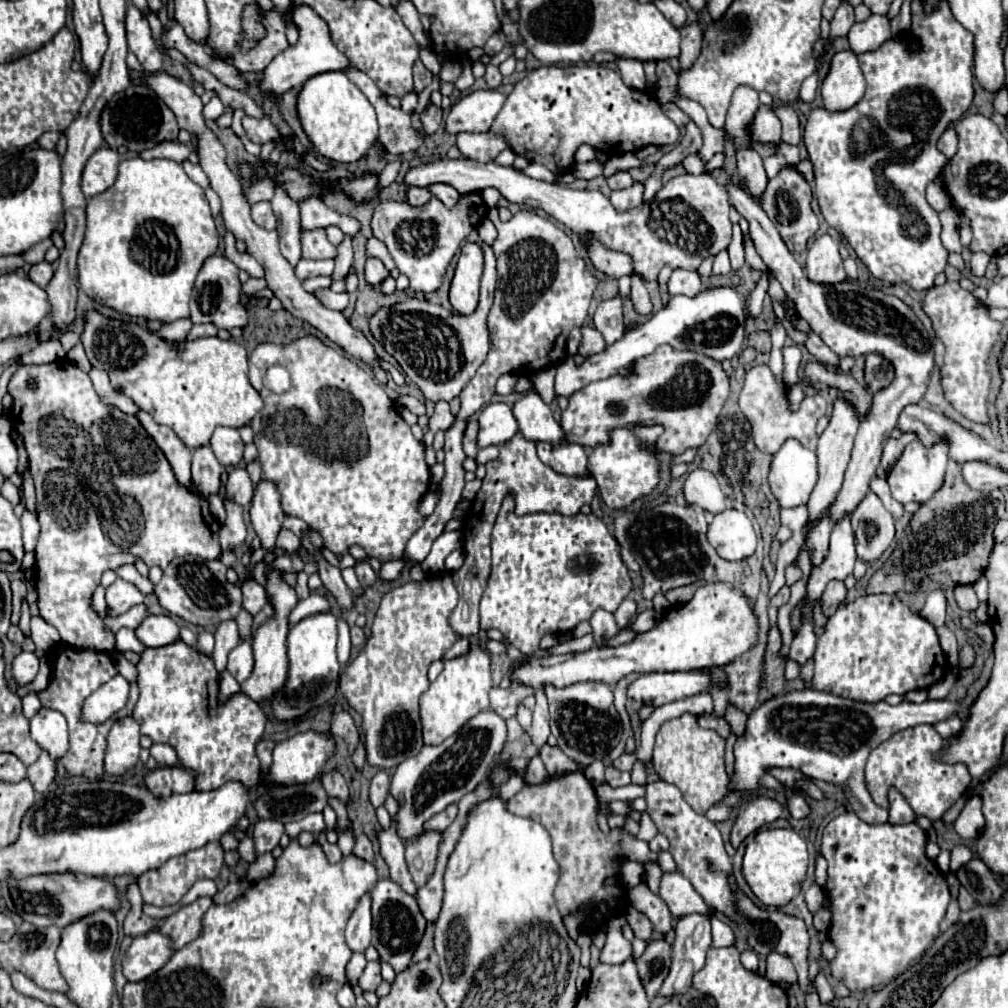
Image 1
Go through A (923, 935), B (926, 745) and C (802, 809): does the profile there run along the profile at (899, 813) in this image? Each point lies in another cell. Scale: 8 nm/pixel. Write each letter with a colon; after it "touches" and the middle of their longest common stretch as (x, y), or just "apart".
A: touches (900, 824)
B: touches (900, 795)
C: apart

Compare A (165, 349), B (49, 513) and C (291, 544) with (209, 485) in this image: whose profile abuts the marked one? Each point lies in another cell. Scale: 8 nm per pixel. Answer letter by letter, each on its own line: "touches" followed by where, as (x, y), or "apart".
A: touches (200, 446)
B: touches (198, 494)
C: apart

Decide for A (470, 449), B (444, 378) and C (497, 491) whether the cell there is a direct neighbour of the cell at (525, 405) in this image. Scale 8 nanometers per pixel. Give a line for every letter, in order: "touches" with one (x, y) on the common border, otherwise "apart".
A: apart
B: apart
C: touches (526, 438)

